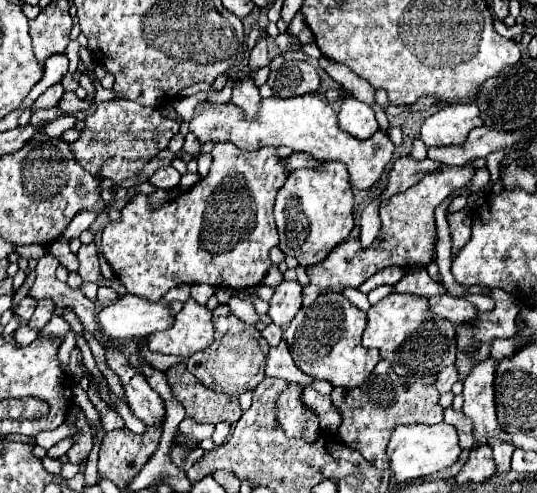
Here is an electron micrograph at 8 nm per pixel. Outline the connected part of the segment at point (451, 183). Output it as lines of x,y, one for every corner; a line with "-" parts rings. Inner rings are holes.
440,164
440,170
426,174
418,184
408,188
408,192
402,192
396,196
396,200
388,200
388,204
382,204
380,218
382,228
380,234
374,238
374,242
362,250
360,240
346,240
336,250
328,254
328,258
322,264
310,266
310,286
304,288
302,308
308,308
322,290
332,288
334,292
340,292
342,288
358,288
366,278
376,274
378,270
386,266
428,266
434,258
434,240
436,240
436,220
434,210
454,192
454,190
468,190
472,176
476,168
472,164
464,166
448,166

